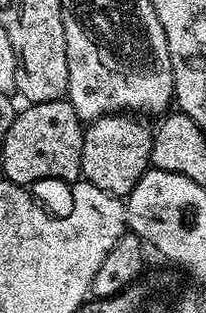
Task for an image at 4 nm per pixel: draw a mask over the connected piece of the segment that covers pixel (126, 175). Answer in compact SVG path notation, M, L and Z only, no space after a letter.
M133 113L104 115L92 120L85 127L83 137L83 161L81 179L118 197L128 197L131 189L150 170L151 145L153 144L152 126L148 127L144 118Z

